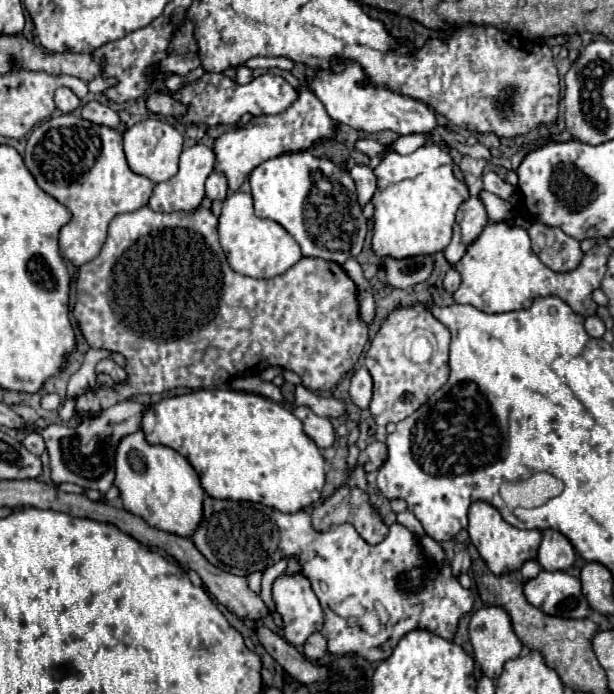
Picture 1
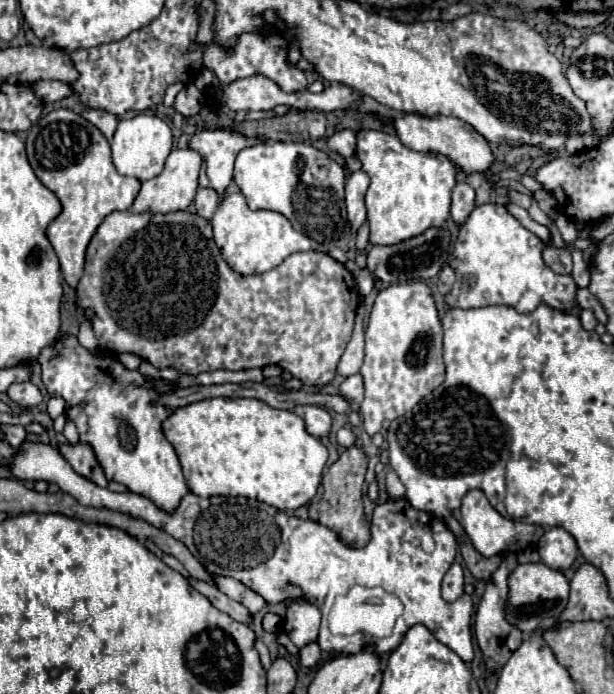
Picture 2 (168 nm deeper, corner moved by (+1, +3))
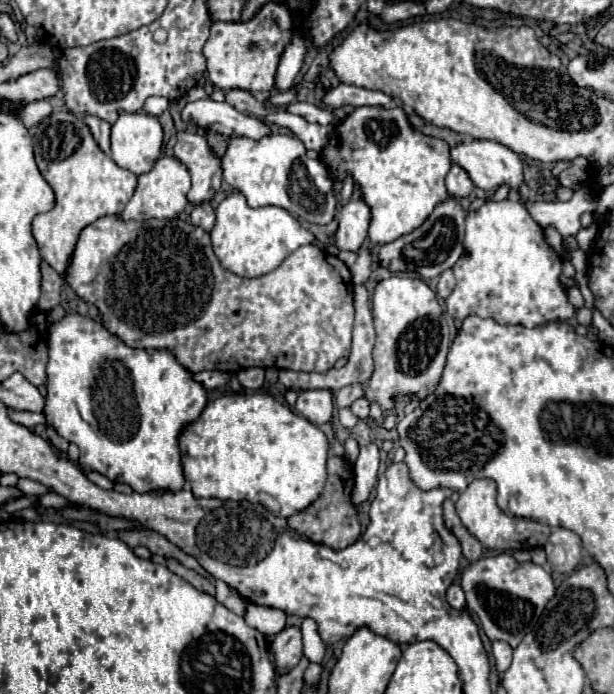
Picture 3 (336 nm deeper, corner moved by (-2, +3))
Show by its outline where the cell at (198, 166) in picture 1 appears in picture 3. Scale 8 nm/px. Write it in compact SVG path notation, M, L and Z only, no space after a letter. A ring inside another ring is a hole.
M160 157L148 173L138 177L136 191L132 199L126 203L120 219L124 221L146 221L146 219L174 219L186 207L186 193L190 191L190 173L188 169L176 161L174 157Z

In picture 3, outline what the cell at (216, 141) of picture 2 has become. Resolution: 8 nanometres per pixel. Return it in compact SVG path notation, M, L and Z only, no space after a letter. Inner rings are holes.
M178 131L176 133L176 145L174 145L174 159L178 159L192 175L192 189L188 191L186 199L194 205L210 201L214 197L214 193L220 189L222 185L222 167L220 167L220 157L214 157L212 151L208 149L208 143L204 139L204 135L198 133L188 133L188 131Z

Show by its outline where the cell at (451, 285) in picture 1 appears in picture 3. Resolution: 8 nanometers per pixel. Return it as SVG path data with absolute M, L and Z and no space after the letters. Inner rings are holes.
M448 269L448 271L444 271L442 275L440 275L440 281L438 281L438 295L440 297L448 297L450 293L452 293L452 289L454 289L454 285L456 285L456 279L454 279L454 273L452 273L452 269Z

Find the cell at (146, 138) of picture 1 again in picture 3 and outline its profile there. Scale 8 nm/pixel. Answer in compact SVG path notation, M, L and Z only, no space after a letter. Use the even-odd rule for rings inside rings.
M126 113L112 125L110 143L114 163L142 175L152 169L162 151L162 127L148 113Z

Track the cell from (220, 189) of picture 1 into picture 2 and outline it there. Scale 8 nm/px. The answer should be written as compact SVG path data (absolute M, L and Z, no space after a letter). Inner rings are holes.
M199 187L197 195L195 195L195 205L197 205L197 213L205 219L211 219L217 205L219 205L219 195L215 189L211 187Z

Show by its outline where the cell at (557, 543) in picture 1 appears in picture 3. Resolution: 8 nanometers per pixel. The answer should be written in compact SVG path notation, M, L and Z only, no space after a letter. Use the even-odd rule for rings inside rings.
M554 529L544 545L548 565L556 573L572 573L582 559L580 537L568 529Z

